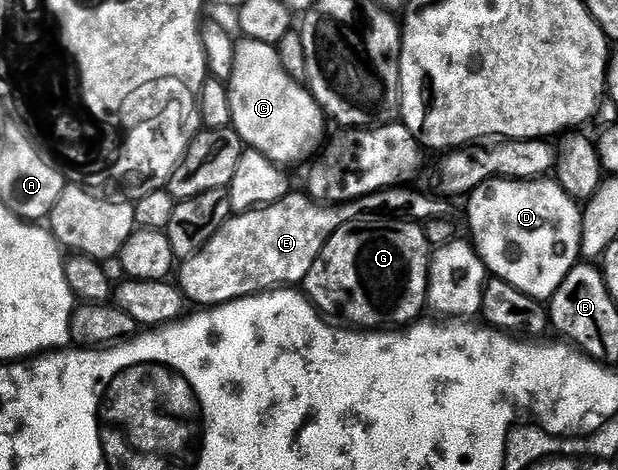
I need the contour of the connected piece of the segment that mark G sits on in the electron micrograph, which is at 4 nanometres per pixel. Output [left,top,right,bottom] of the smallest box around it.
[302,219,430,331]

